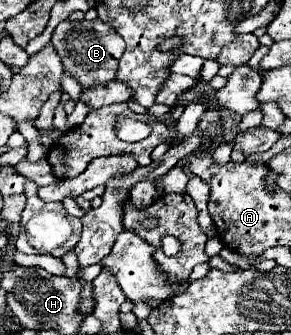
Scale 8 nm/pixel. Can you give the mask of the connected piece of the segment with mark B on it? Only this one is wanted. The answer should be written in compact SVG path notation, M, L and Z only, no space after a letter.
M98 18L92 22L88 22L88 20L84 20L84 22L64 20L54 30L52 44L62 58L64 70L70 76L74 76L82 84L82 88L88 88L94 84L106 84L106 82L116 78L118 60L122 56L122 36L112 26L104 24L102 20L98 20Z

